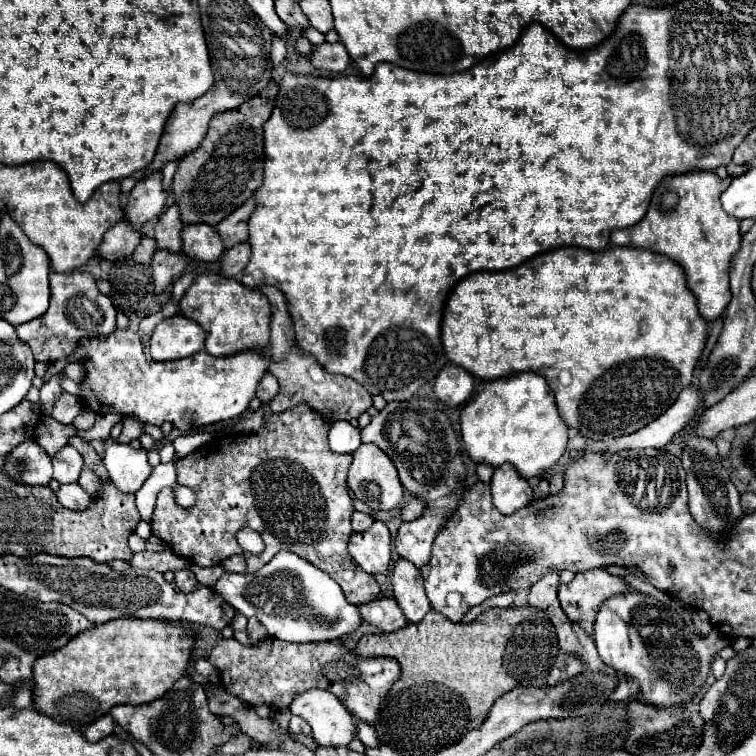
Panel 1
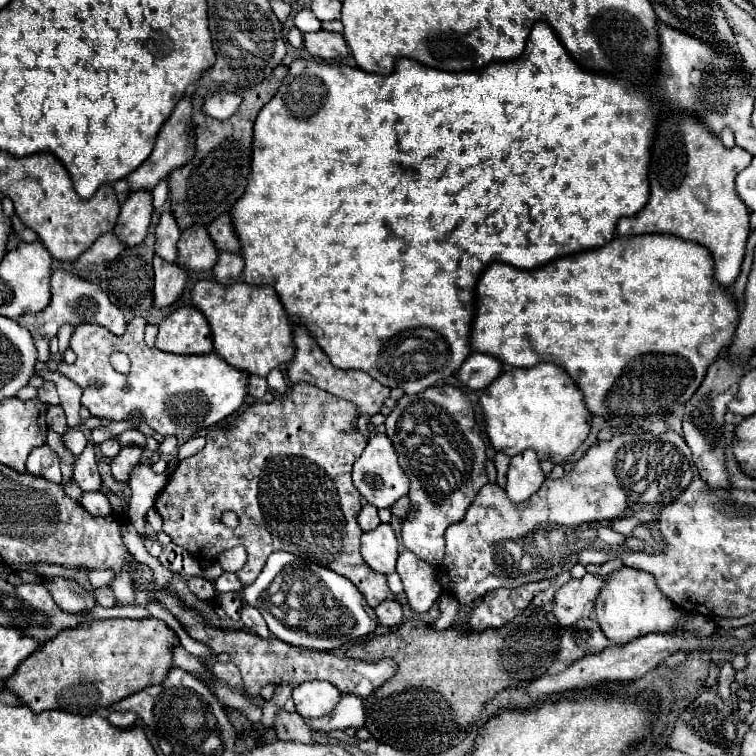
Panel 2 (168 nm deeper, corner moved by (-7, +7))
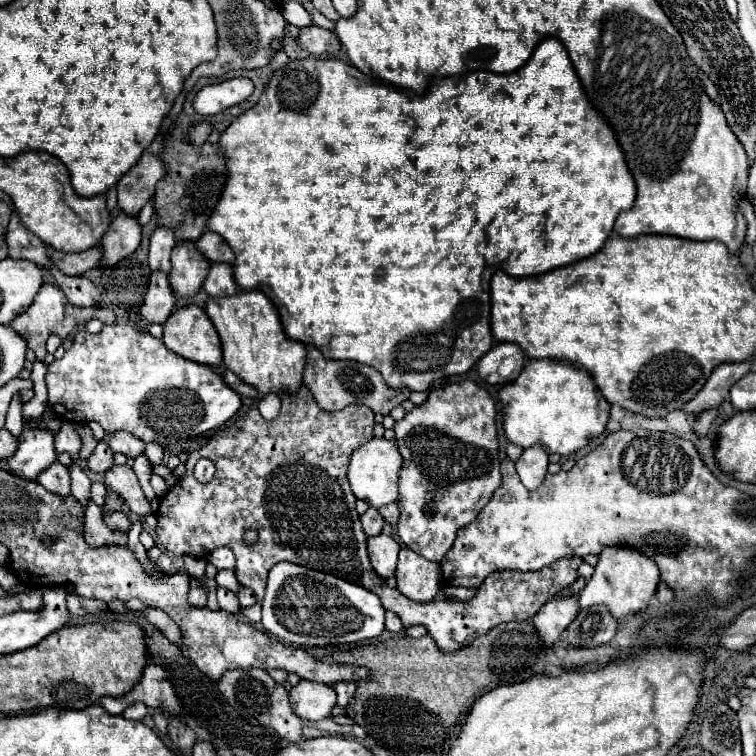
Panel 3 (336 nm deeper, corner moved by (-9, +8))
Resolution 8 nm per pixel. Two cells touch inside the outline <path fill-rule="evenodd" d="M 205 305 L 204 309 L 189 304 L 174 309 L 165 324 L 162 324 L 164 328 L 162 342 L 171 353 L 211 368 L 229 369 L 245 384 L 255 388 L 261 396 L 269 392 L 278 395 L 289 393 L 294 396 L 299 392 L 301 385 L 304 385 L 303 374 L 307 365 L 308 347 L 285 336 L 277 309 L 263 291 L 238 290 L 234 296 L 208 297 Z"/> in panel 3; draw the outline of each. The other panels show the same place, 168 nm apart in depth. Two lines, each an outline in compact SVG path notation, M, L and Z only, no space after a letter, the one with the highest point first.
M238 290L234 296L208 297L205 305L205 312L219 333L226 369L255 388L261 396L269 392L294 396L299 392L304 385L308 347L285 336L277 309L263 291Z
M189 304L174 309L162 326L164 328L162 342L171 353L178 354L178 356L191 360L191 362L197 362L197 364L220 370L225 369L219 333L207 316L205 309Z

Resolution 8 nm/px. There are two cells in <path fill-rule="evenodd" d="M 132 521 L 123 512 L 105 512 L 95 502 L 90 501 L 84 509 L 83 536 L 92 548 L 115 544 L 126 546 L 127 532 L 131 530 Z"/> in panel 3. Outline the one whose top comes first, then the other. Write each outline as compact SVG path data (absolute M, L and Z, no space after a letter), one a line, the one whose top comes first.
M90 501L88 508L84 509L83 536L85 542L92 548L115 544L126 546L127 533L112 530L104 521L104 513L95 502Z
M105 512L104 521L112 530L124 533L131 530L132 521L130 521L129 516L125 515L123 512Z

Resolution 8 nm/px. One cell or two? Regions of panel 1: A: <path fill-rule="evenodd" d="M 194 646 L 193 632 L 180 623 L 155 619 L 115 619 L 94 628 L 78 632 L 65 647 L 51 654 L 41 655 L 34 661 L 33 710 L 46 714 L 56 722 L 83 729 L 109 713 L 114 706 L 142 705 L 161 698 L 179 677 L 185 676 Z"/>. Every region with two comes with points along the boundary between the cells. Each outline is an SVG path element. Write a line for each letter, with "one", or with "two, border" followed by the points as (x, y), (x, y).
A: one

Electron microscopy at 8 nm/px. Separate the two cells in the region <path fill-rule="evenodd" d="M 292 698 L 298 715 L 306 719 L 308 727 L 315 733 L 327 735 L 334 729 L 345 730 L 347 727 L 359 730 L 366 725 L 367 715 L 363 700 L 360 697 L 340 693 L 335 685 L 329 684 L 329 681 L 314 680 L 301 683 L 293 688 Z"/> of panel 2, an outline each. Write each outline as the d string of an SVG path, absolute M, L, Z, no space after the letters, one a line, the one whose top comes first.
M322 680L306 681L292 691L296 711L306 721L334 713L334 709L339 707L341 696L335 685Z
M342 694L338 708L334 713L322 718L313 718L308 720L308 727L315 733L328 734L334 729L347 729L352 727L358 729L366 725L365 704L360 697L350 694Z

